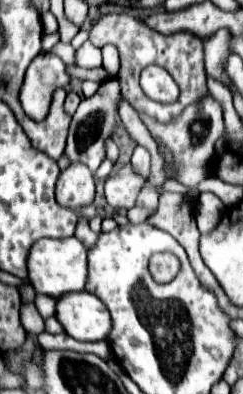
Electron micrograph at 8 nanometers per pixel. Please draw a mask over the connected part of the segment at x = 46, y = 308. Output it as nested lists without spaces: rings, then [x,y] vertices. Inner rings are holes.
[[[37,295],[37,297],[35,297],[35,305],[37,305],[41,317],[47,319],[47,317],[51,317],[51,315],[55,313],[55,305],[57,305],[57,303],[55,303],[55,299],[49,297],[49,295]]]

